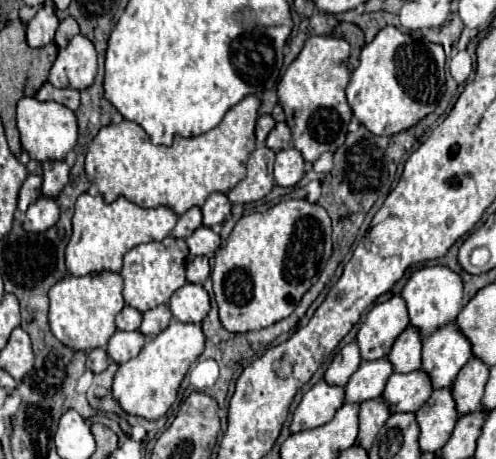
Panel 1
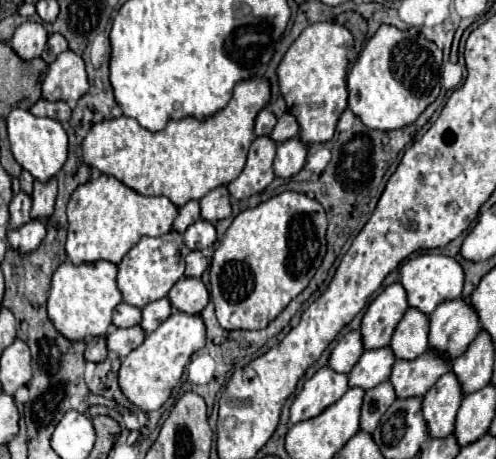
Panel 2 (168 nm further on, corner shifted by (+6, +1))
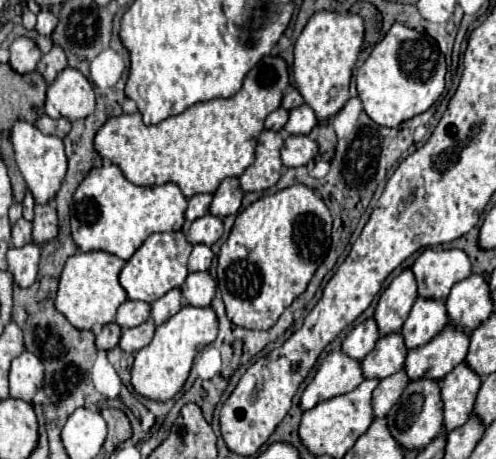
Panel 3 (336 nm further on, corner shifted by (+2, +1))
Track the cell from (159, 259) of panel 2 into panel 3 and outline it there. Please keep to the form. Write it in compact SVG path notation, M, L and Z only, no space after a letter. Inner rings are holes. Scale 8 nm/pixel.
M181 230L177 232L159 232L151 234L143 246L127 260L125 268L119 274L119 282L129 294L129 300L143 300L153 304L157 298L167 294L169 290L181 286L187 278L187 258L191 254L193 246L187 242L185 234Z

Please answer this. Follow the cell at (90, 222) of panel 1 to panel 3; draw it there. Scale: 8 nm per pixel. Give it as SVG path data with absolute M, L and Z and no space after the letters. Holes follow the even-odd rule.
M105 164L93 168L79 184L71 202L71 232L83 252L105 250L129 260L135 250L155 232L175 232L185 224L187 198L173 182L161 186L131 184L119 166Z

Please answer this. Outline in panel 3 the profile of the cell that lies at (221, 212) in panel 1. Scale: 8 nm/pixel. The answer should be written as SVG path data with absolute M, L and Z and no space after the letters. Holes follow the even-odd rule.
M225 178L217 188L217 192L213 194L209 212L219 218L237 214L241 208L241 200L243 200L243 190L239 188L239 178Z

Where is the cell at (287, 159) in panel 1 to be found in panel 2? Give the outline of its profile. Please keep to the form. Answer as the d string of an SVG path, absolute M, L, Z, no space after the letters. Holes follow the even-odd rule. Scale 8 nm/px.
M299 138L285 140L277 146L273 170L279 178L291 178L295 176L303 166L307 158L307 146Z

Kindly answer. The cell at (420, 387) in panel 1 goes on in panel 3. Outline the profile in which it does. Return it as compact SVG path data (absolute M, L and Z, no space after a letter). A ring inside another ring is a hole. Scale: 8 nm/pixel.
M447 324L431 342L409 350L405 370L411 380L435 378L441 380L457 364L461 364L469 350L469 334Z

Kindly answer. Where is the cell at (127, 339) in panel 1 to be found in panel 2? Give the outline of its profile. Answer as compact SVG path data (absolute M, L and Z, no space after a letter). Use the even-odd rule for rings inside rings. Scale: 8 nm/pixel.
M141 326L133 328L117 328L107 336L107 350L113 352L119 360L123 360L131 350L135 350L145 340L145 332Z

